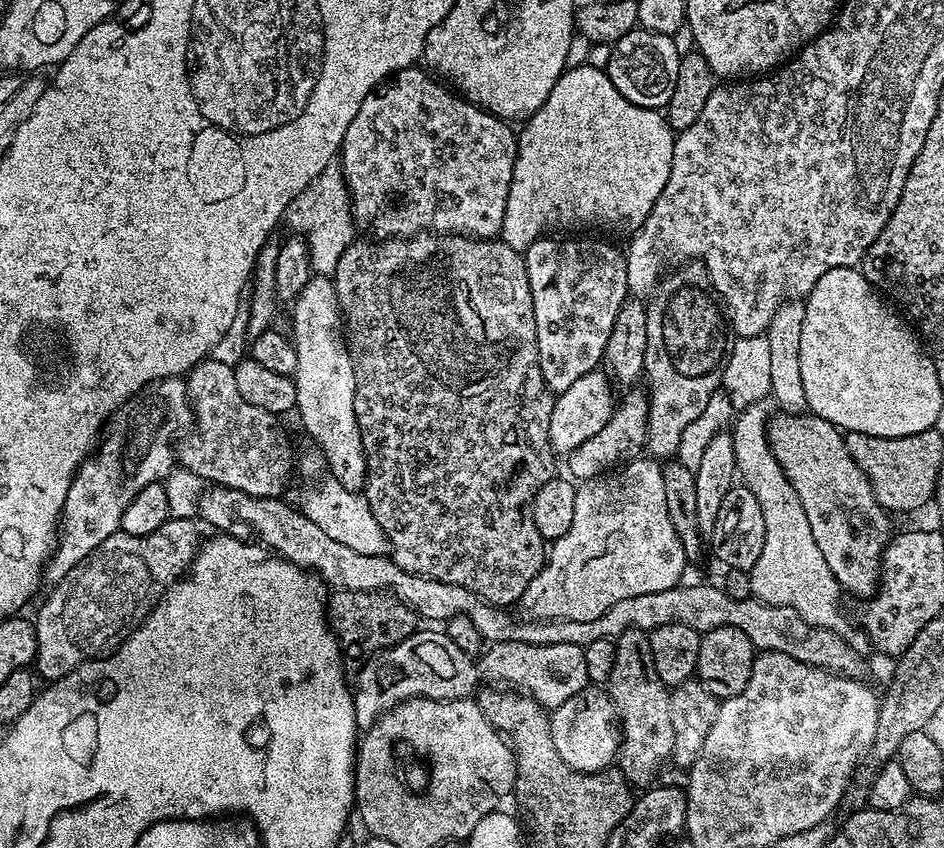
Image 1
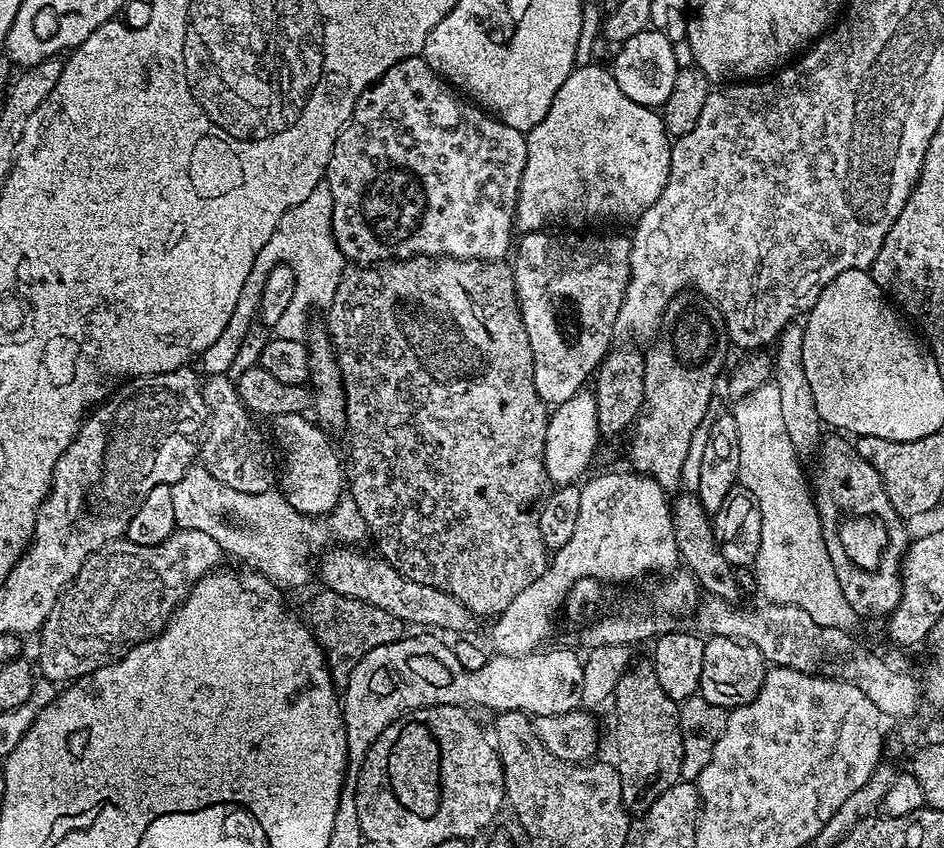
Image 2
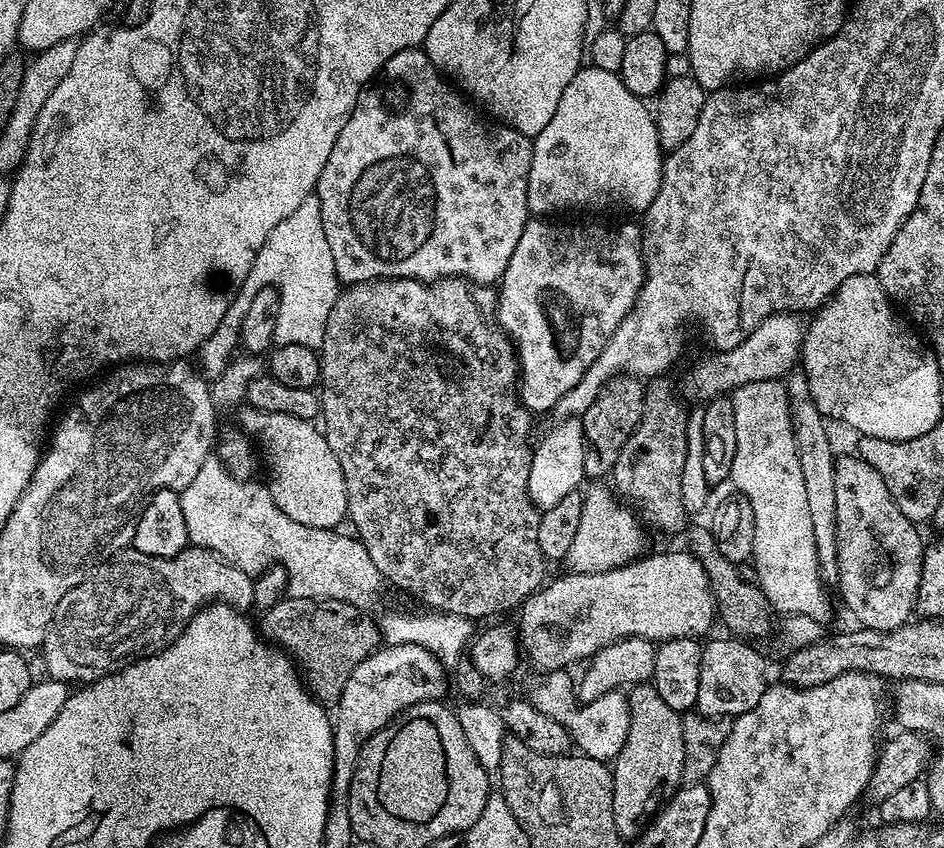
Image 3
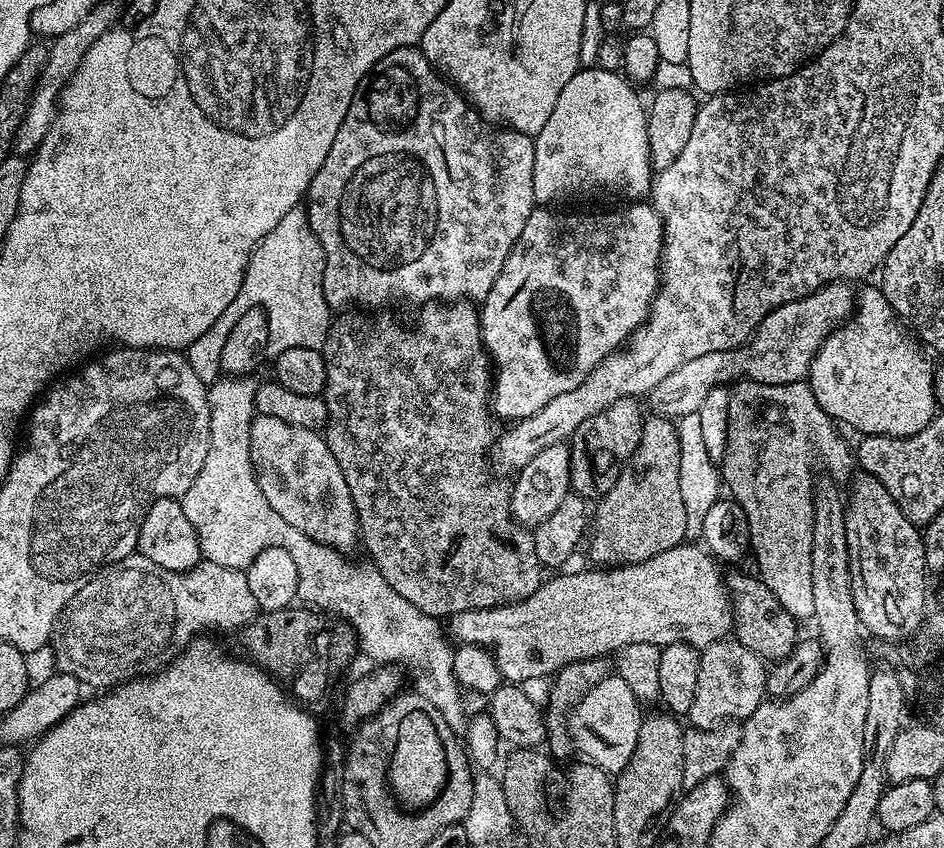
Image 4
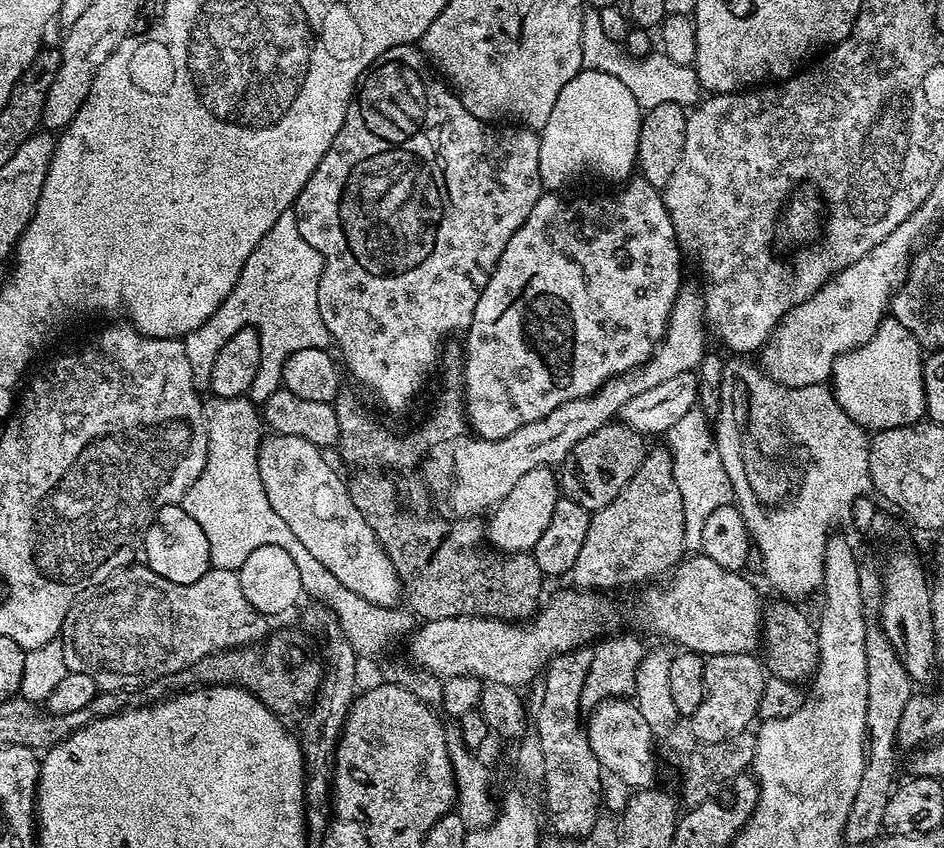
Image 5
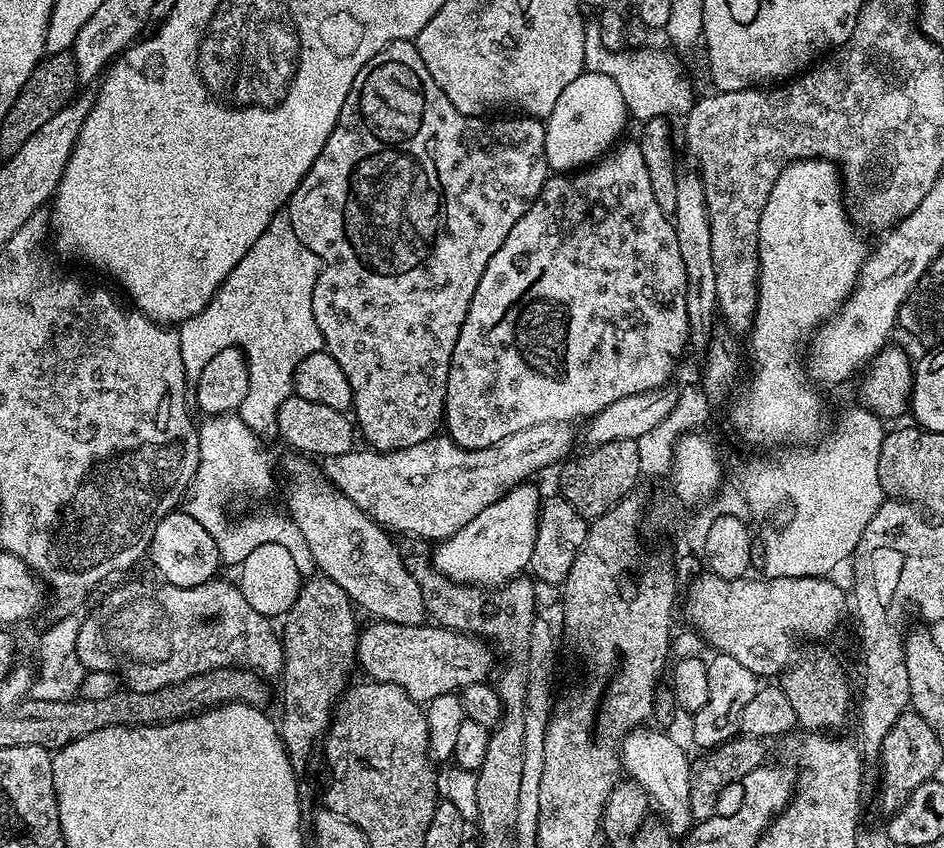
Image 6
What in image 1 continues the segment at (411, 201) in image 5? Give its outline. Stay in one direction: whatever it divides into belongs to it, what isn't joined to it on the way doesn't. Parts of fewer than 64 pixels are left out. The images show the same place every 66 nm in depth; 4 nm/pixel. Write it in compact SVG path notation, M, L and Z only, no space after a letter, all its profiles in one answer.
M413 66L395 72L394 75L383 80L374 91L366 94L366 98L362 98L362 106L358 106L358 114L354 114L354 122L350 122L338 153L338 163L348 187L350 211L355 227L359 231L361 228L362 231L369 232L372 235L369 237L377 241L389 238L411 238L423 230L433 230L440 234L467 234L479 240L499 237L502 218L506 214L506 198L510 194L510 182L514 178L518 136L514 128L512 132L512 128L511 123L501 120L499 116L494 116L490 112L485 112L482 108L477 108L463 96L449 90L439 79L429 75L423 67Z

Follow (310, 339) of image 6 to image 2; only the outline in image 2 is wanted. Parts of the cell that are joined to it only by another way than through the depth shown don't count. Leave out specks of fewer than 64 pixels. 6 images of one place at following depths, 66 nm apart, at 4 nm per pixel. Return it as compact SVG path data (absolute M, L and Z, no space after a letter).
M327 183L314 186L314 190L310 190L310 195L303 202L286 210L274 234L270 234L270 242L266 242L262 250L258 250L258 258L254 258L254 266L250 266L250 274L242 286L242 294L238 294L238 306L234 306L234 314L230 314L230 322L226 322L226 330L222 330L221 336L204 351L202 363L208 376L222 376L232 372L234 354L238 354L238 346L242 345L247 328L257 319L264 279L279 264L288 264L296 271L296 289L294 298L290 298L290 306L286 306L282 318L278 318L274 332L282 338L304 340L310 331L308 315L312 308L326 310L331 306L334 290L338 290L338 282L346 271L344 255L336 245L332 233L332 195Z

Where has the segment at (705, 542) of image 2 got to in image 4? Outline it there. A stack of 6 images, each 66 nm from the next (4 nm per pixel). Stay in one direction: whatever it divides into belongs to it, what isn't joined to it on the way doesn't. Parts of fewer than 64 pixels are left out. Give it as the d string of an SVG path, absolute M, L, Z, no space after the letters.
M739 570L729 571L726 576L728 595L732 598L732 627L734 639L747 650L761 657L765 662L785 660L798 643L796 636L797 617L791 616L774 598L774 590L766 586L761 579L748 579Z

